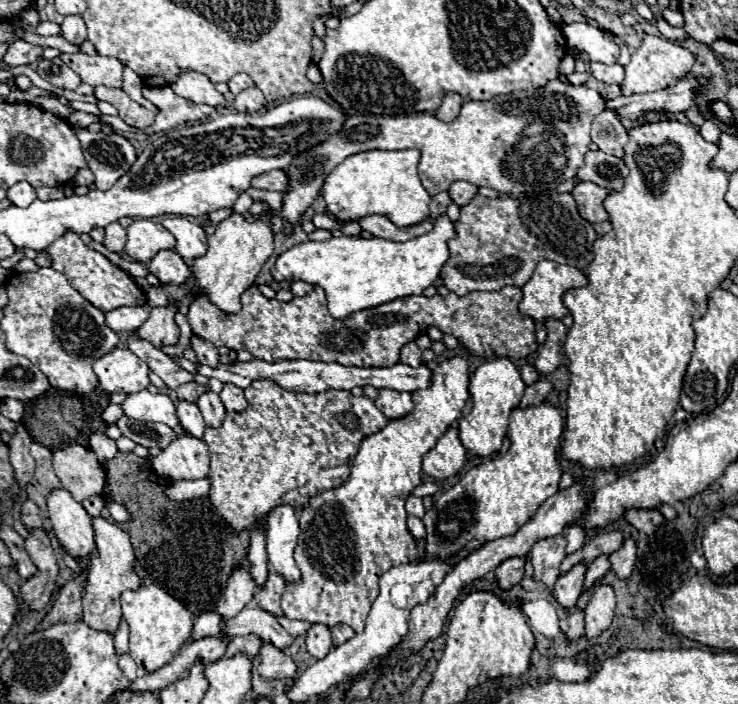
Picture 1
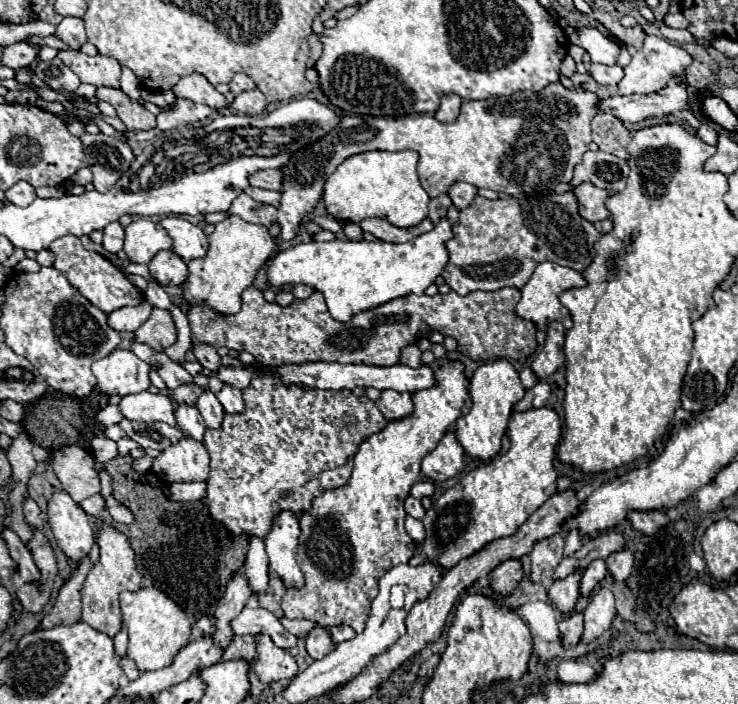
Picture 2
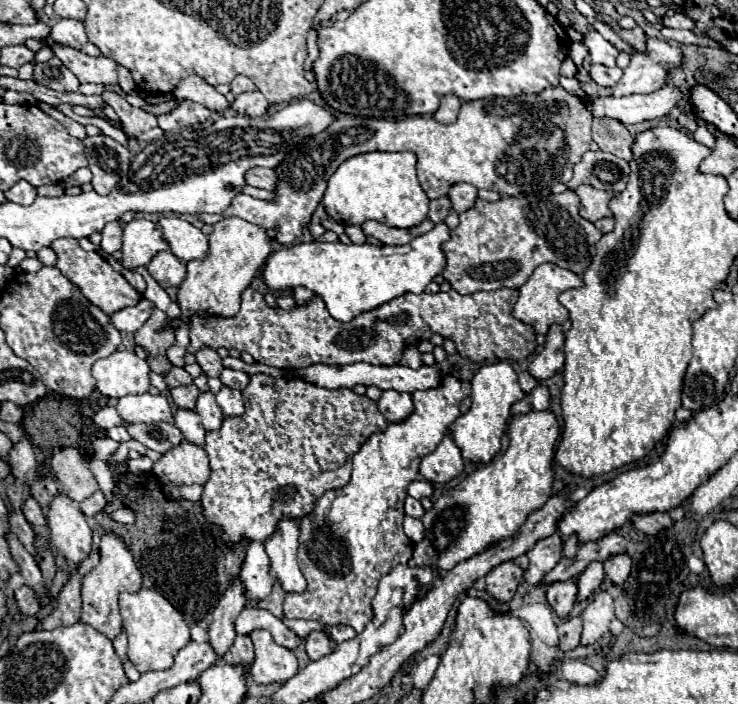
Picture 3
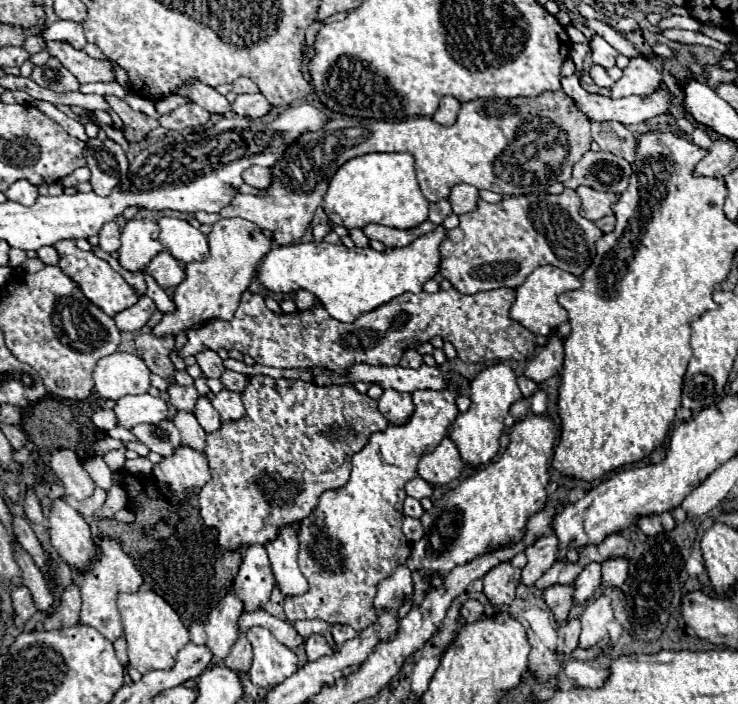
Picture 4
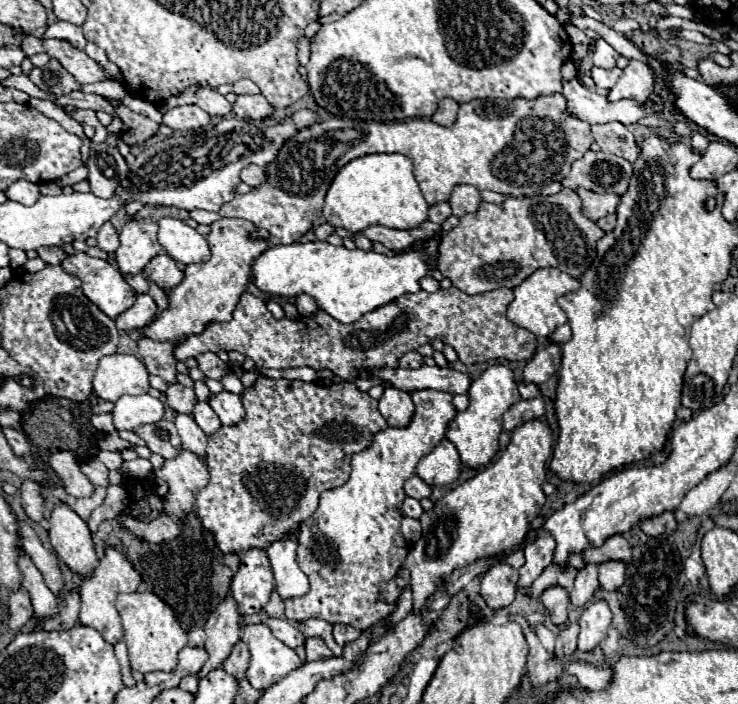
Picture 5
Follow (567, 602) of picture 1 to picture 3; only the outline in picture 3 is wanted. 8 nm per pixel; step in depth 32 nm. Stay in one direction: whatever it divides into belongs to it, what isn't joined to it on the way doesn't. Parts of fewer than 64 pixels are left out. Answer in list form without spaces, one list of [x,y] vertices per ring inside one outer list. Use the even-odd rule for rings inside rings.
[[[576,580],[556,582],[546,588],[546,600],[558,618],[568,618],[572,606],[576,604]]]

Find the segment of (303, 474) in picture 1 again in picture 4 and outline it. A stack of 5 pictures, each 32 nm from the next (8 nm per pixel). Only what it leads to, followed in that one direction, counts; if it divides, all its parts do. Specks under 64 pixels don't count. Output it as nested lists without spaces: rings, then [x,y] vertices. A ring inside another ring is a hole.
[[[254,376],[242,392],[246,416],[206,436],[206,458],[210,466],[210,482],[198,494],[200,516],[208,528],[218,530],[218,544],[224,550],[240,550],[254,544],[266,546],[284,526],[294,526],[308,518],[318,506],[324,490],[340,488],[350,478],[350,458],[360,452],[374,432],[388,428],[388,420],[380,414],[378,402],[368,394],[360,394],[352,384],[318,386],[302,380],[274,380],[270,376]]]

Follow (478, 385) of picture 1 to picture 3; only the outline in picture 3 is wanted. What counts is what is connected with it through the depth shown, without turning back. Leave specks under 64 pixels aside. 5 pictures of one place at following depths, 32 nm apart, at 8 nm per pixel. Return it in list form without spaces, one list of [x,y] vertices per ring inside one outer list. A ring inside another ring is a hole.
[[[496,362],[482,366],[470,382],[470,400],[472,406],[466,414],[458,416],[450,426],[450,434],[460,448],[462,456],[470,462],[490,462],[500,450],[500,438],[506,430],[506,418],[510,414],[510,406],[516,400],[522,400],[524,392],[520,390],[518,376],[508,362]]]

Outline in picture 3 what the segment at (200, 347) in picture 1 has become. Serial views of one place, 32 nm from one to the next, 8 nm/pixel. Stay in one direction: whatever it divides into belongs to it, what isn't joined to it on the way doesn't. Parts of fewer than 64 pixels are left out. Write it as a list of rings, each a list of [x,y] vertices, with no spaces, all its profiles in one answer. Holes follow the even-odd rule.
[[[202,348],[202,350],[198,350],[198,352],[196,352],[196,360],[198,360],[198,364],[202,366],[202,370],[204,370],[204,374],[206,374],[208,378],[218,378],[220,372],[224,370],[222,358],[220,358],[218,352],[212,350],[212,348]]]

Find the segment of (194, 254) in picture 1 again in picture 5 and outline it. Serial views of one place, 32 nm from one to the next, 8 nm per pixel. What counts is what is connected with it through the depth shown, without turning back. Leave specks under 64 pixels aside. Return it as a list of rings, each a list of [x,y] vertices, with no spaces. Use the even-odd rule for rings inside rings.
[[[162,218],[158,224],[158,242],[172,260],[180,264],[192,264],[206,262],[210,258],[206,238],[200,236],[192,226],[186,226],[176,218]]]

